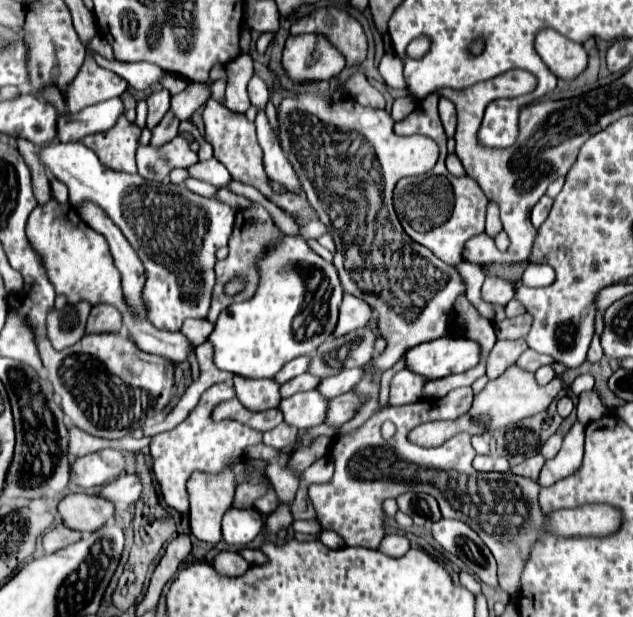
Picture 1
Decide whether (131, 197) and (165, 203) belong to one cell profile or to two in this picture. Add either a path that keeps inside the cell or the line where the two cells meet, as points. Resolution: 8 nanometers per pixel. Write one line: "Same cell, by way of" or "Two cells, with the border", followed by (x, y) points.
Same cell, by way of (139, 205)

